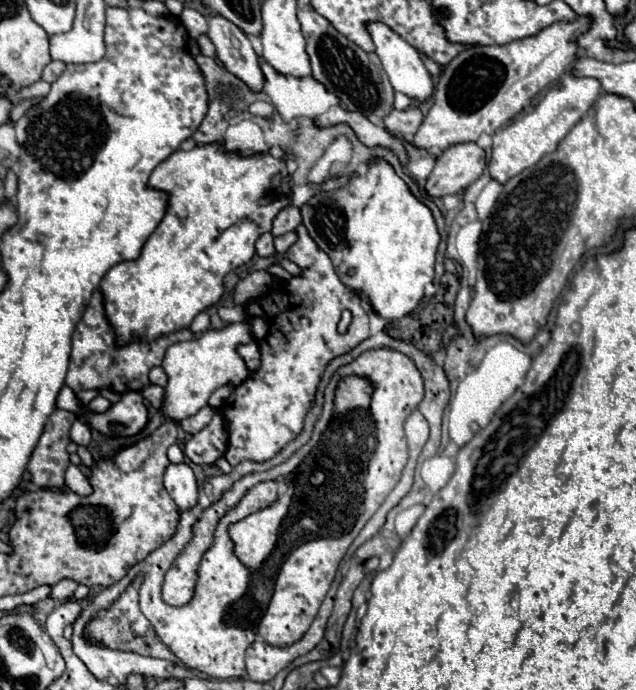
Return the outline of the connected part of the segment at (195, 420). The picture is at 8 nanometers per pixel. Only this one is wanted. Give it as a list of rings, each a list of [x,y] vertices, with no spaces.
[[[204,406],[196,416],[190,416],[190,418],[180,420],[180,426],[182,426],[184,432],[196,434],[196,432],[200,432],[210,420],[212,420],[212,408],[210,408],[210,406]]]

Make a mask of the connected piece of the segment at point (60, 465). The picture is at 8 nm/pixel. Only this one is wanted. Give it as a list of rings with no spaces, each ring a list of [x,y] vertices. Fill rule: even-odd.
[[[54,410],[44,426],[44,432],[30,456],[26,470],[38,488],[62,488],[64,470],[70,464],[66,446],[70,442],[68,430],[76,416],[66,410]]]

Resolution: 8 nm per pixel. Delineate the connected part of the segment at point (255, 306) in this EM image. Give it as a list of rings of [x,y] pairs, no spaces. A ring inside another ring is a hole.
[[[298,226],[296,232],[298,232],[298,240],[296,240],[296,244],[292,244],[288,248],[286,256],[290,256],[290,254],[294,256],[290,260],[300,266],[300,274],[286,280],[282,284],[282,288],[272,288],[262,298],[248,300],[248,304],[246,304],[246,314],[248,314],[246,322],[250,326],[252,336],[258,342],[262,356],[260,356],[260,370],[252,372],[248,376],[248,380],[244,380],[240,386],[236,386],[236,390],[226,398],[226,402],[222,404],[222,410],[220,410],[222,416],[226,418],[226,428],[228,428],[228,450],[226,450],[224,458],[232,466],[236,466],[240,460],[256,460],[256,462],[270,460],[292,438],[296,438],[304,426],[304,416],[314,400],[316,386],[320,382],[320,376],[322,376],[326,364],[332,358],[350,352],[364,338],[368,338],[368,314],[362,308],[360,296],[340,282],[328,254],[322,252],[314,244],[314,240],[308,236],[306,228]],[[318,272],[322,272],[324,278],[320,278]],[[344,310],[352,312],[350,334],[340,334],[336,328]]]

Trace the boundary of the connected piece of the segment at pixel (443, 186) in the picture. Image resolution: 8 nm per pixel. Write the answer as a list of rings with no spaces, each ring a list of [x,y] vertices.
[[[476,142],[446,148],[426,182],[426,192],[434,198],[458,194],[470,186],[486,168],[486,152]]]

